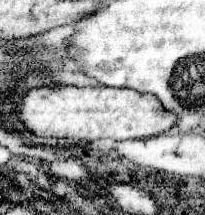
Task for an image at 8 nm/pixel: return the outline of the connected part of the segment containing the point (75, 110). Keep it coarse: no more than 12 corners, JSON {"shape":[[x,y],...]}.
{"shape":[[34,88],[36,136],[150,138],[178,120],[130,88]]}

